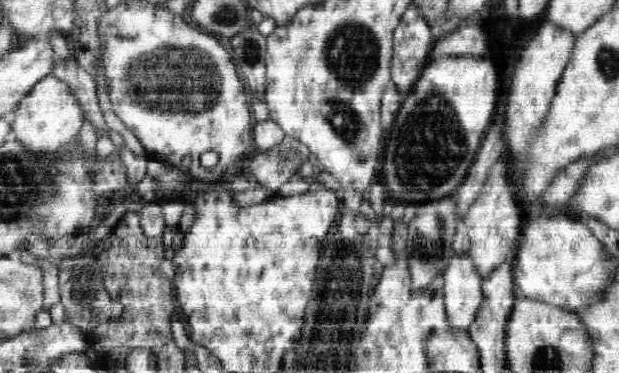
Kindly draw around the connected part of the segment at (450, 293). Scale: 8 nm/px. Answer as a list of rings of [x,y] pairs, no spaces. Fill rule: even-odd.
[[[469,253],[453,257],[443,274],[443,294],[448,317],[447,324],[453,331],[465,331],[478,316],[479,308],[481,308],[481,304],[483,303],[483,279],[476,272],[475,264],[473,264]]]

